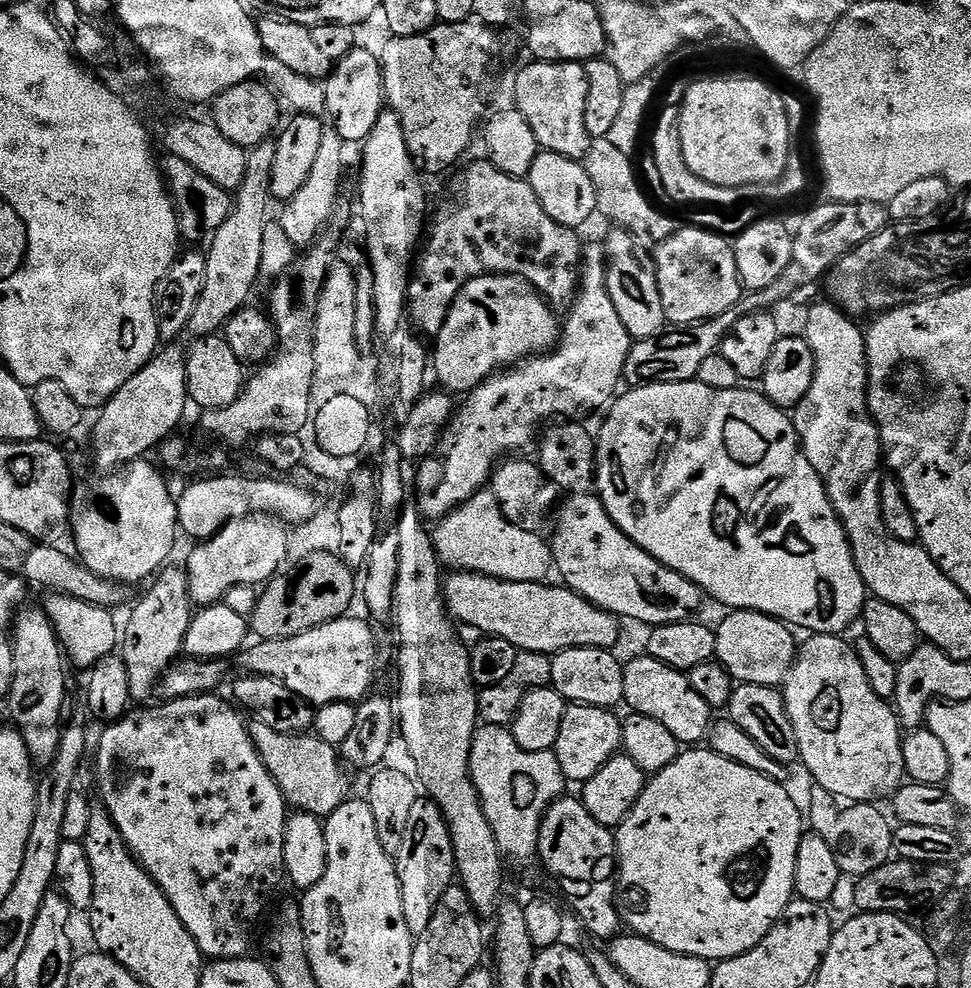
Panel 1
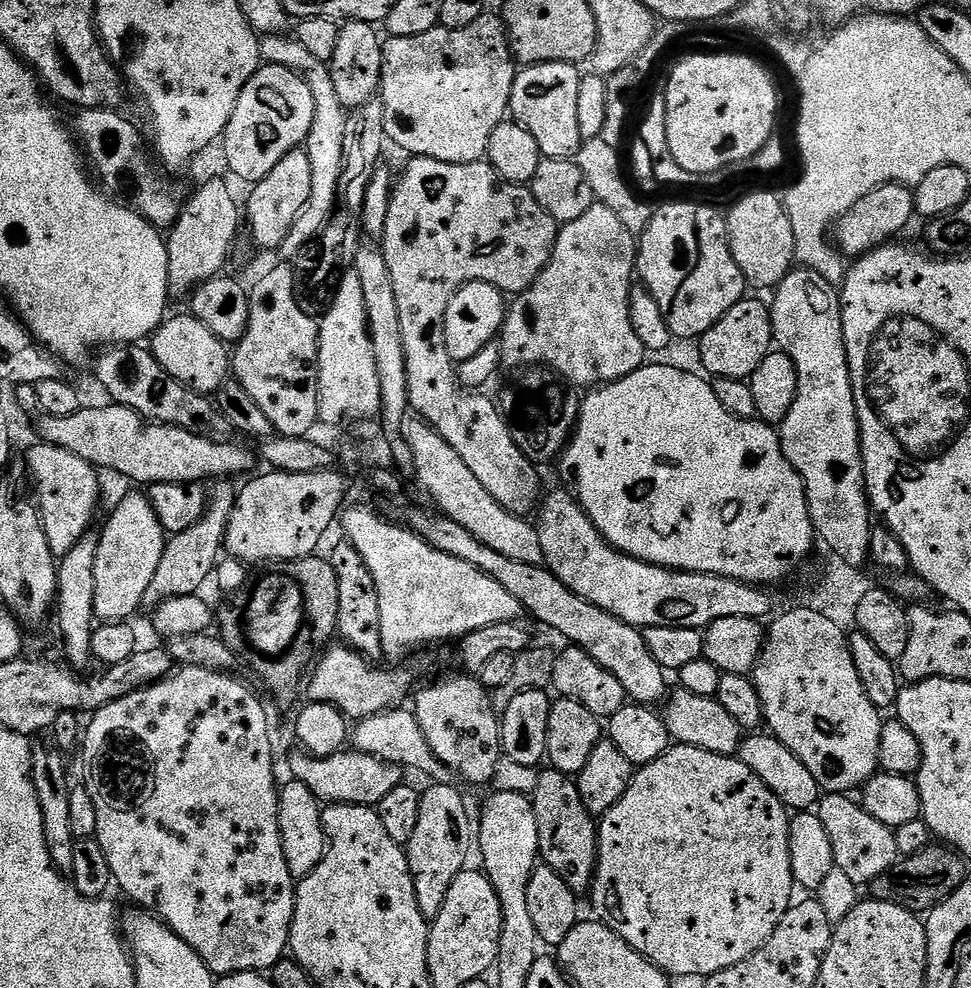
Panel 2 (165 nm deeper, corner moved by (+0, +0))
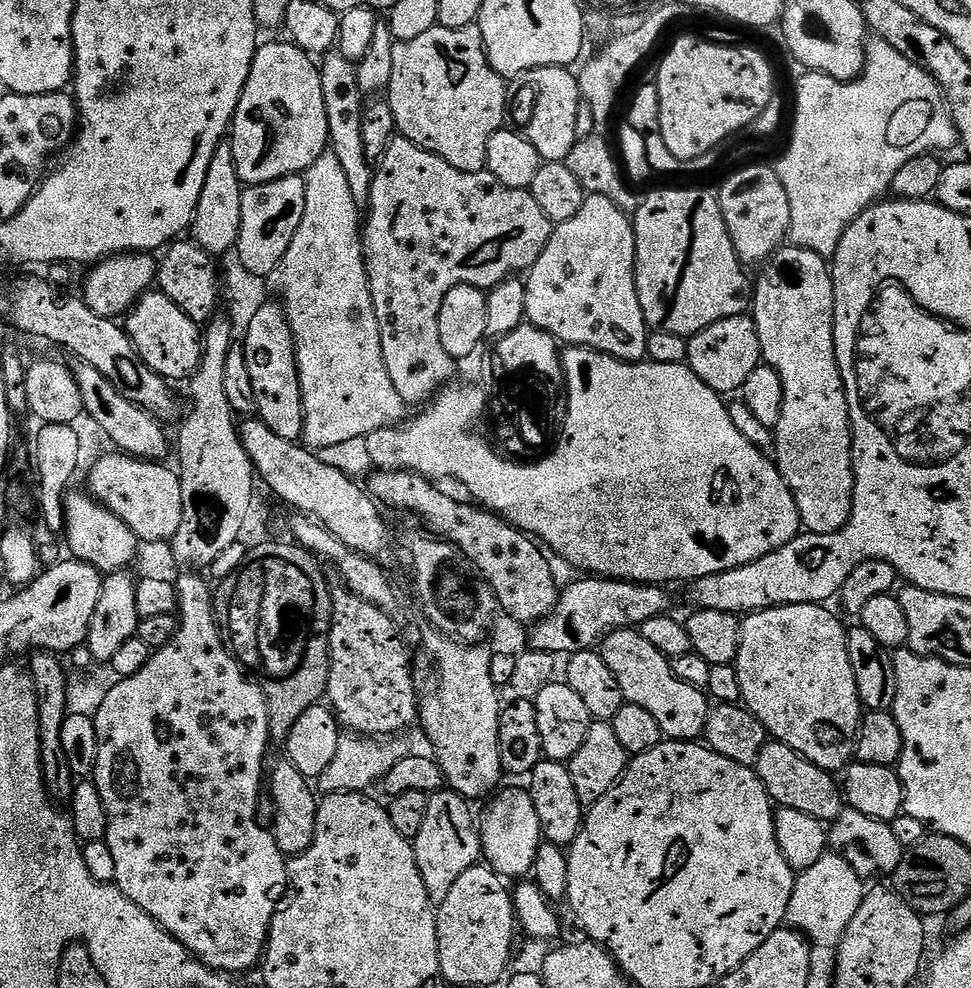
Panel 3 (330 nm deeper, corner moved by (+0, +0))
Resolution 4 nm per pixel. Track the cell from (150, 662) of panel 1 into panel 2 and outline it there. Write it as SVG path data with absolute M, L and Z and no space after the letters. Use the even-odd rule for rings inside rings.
M216 482L211 485L206 496L204 513L190 530L182 530L175 533L165 543L162 562L158 562L158 571L154 573L153 580L150 581L150 590L146 590L143 607L148 610L155 609L161 600L169 600L175 596L195 596L201 591L200 587L204 583L209 583L210 577L215 573L218 561L222 556L224 545L224 534L226 526L230 520L230 514L236 505L235 487L231 488L231 483Z

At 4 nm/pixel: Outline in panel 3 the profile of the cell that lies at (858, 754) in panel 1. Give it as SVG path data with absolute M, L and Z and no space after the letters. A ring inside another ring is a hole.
M778 604L775 608L764 608L761 612L754 612L743 617L740 625L740 649L734 661L734 667L738 674L738 686L740 687L740 699L743 707L762 722L769 737L773 741L790 746L800 756L805 756L814 766L833 774L840 774L853 763L856 755L856 734L860 731L862 719L862 705L858 698L858 686L854 682L854 670L850 670L850 654L846 654L846 624L843 624L834 613L824 604Z

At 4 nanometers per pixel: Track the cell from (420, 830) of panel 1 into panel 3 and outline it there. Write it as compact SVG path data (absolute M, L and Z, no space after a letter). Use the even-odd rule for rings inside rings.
M441 790L429 795L426 819L422 830L418 830L412 849L418 862L418 874L422 874L422 886L426 886L426 894L433 905L439 906L446 894L450 894L454 882L458 882L458 878L462 878L466 870L481 863L478 816L472 813L472 808L469 801L451 790Z

